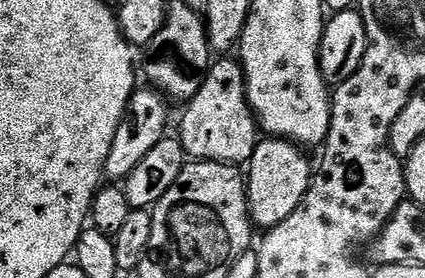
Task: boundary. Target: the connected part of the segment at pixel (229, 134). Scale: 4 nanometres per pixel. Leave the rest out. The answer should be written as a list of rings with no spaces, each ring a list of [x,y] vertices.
[[[222,57],[211,62],[204,85],[185,104],[180,138],[187,156],[207,163],[249,164],[260,142],[260,128],[246,100],[246,77],[237,58]]]

